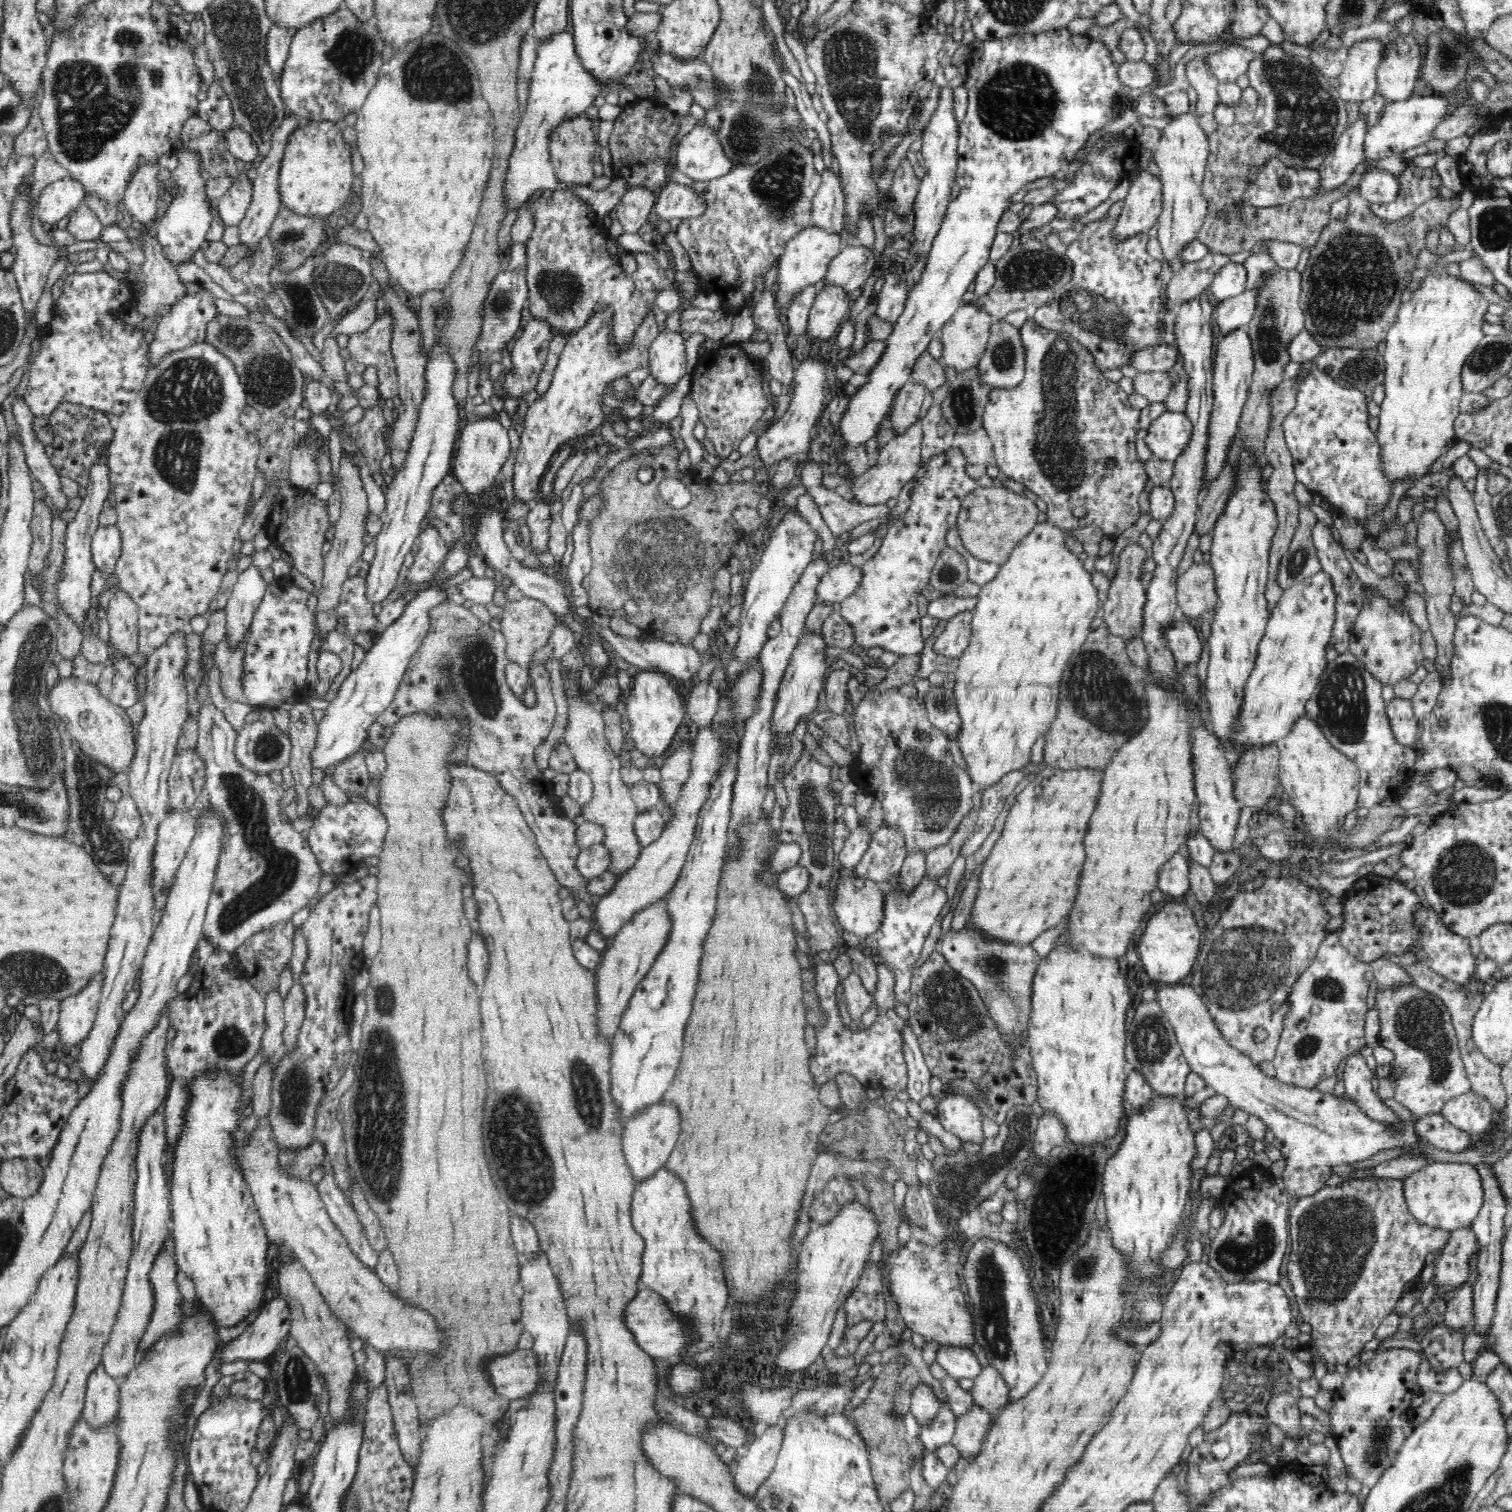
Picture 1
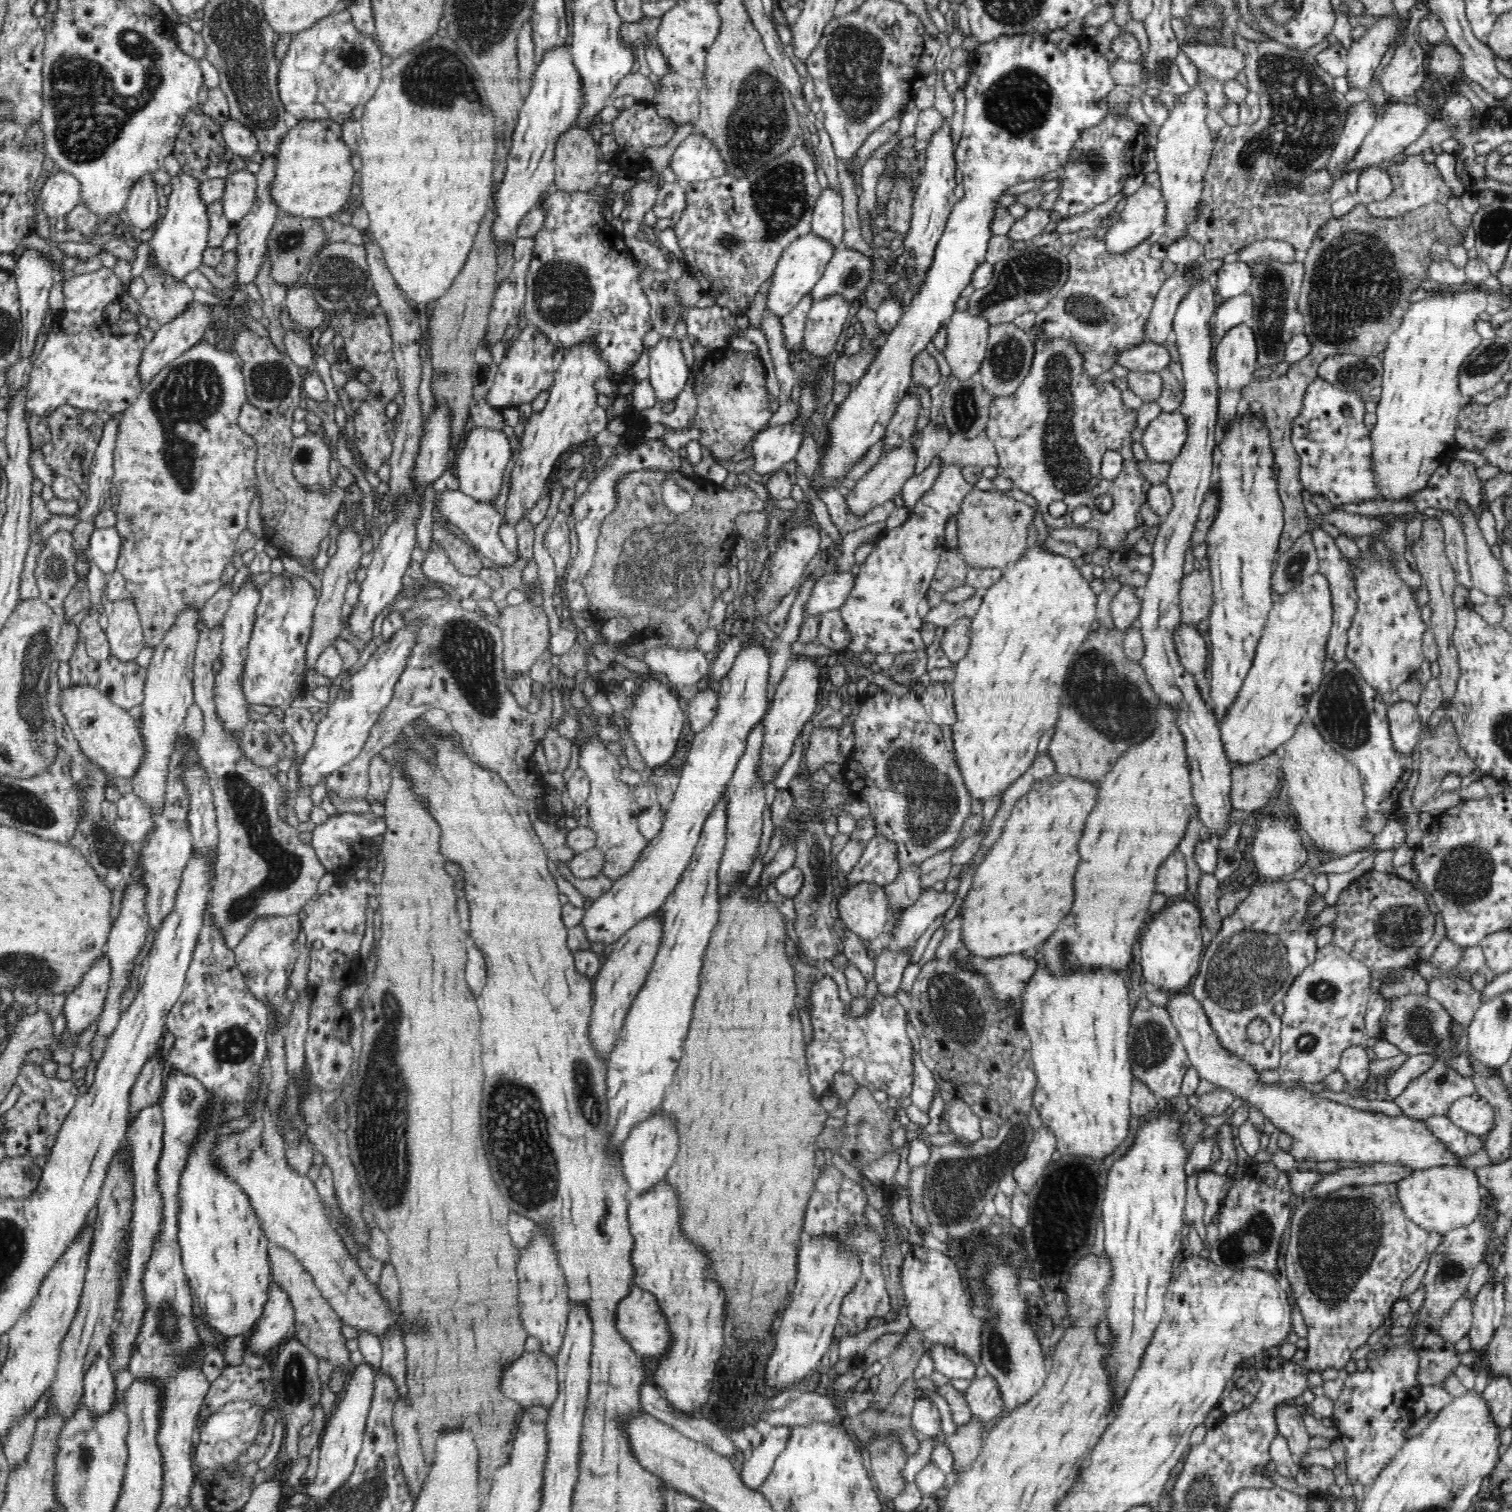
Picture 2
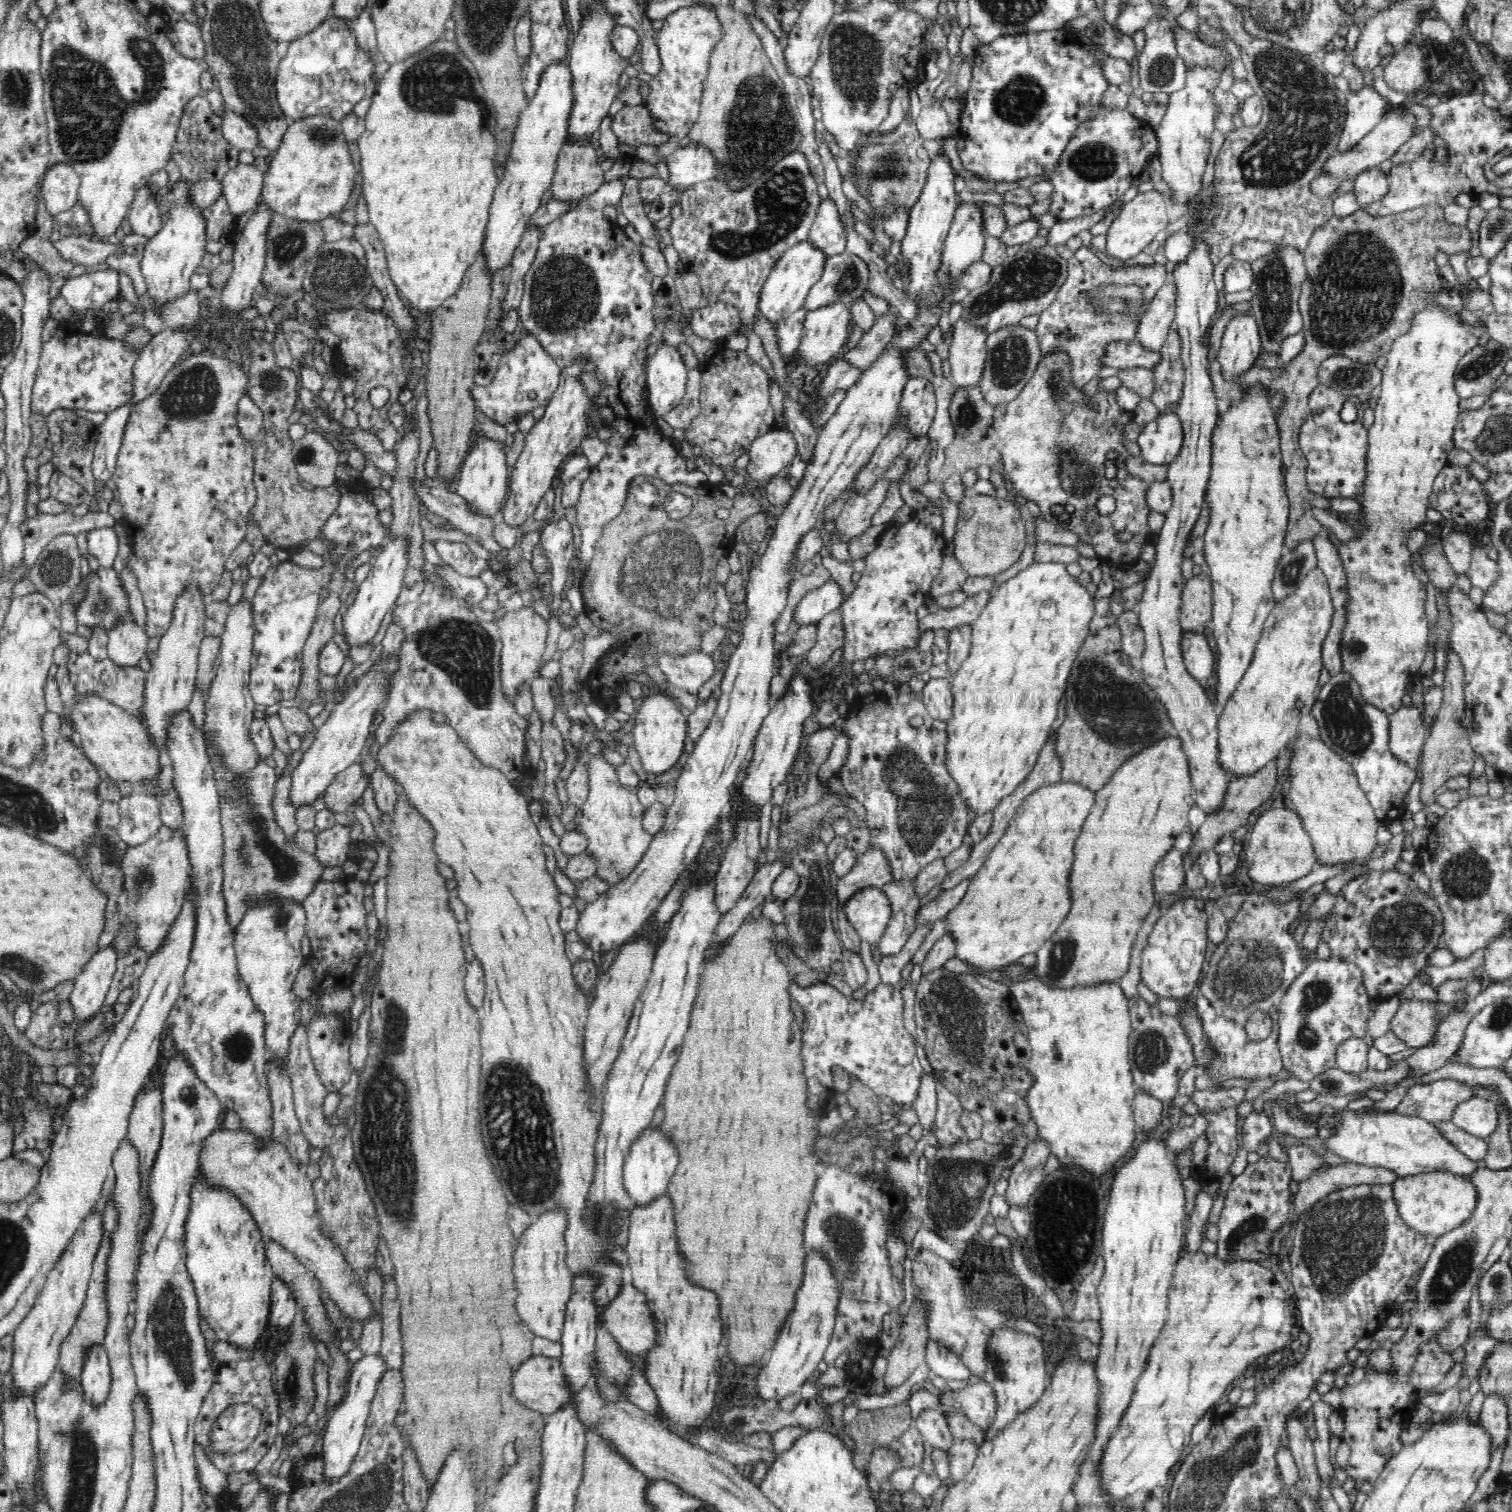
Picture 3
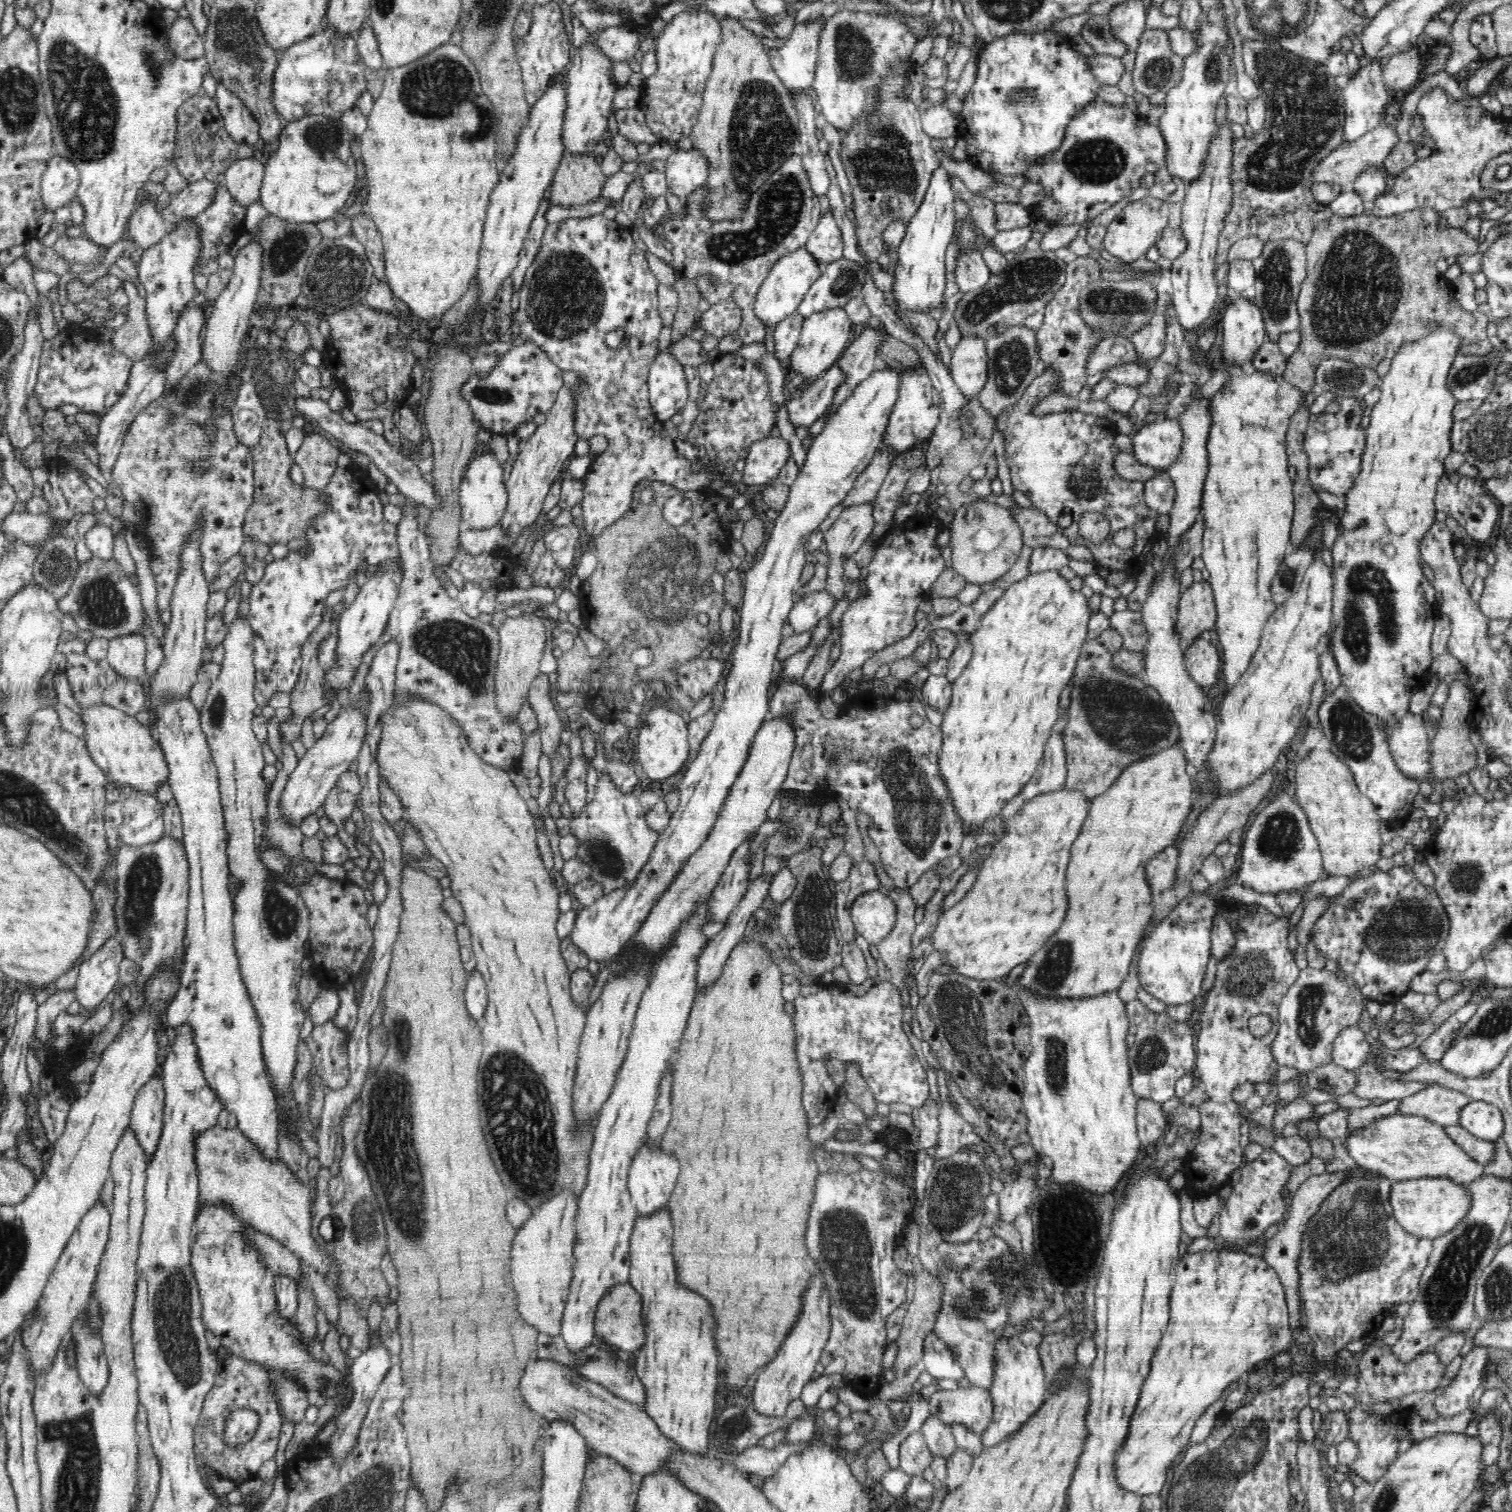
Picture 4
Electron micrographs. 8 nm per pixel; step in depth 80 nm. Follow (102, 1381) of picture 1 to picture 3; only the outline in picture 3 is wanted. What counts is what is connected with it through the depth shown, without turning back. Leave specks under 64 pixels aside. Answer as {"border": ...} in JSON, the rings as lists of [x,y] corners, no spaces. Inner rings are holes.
{"border":[[[96,1344],[88,1350],[80,1383],[86,1400],[96,1406],[106,1402],[110,1392],[111,1370],[107,1349],[102,1344]]]}

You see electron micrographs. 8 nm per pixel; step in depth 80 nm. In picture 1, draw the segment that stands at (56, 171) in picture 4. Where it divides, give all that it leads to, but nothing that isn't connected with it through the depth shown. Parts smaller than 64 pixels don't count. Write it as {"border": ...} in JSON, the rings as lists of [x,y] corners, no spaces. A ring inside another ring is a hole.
{"border":[[[72,177],[56,180],[48,184],[43,188],[42,194],[38,198],[38,218],[47,229],[51,230],[59,220],[69,216],[78,206],[83,204],[85,194],[83,184]]]}

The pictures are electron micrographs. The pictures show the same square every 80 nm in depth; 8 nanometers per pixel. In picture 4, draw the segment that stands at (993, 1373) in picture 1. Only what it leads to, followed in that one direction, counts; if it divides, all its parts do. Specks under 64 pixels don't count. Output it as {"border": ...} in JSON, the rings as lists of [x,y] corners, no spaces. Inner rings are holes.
{"border":[[[974,1386],[938,1390],[929,1396],[928,1407],[944,1424],[962,1424],[978,1435],[988,1428],[994,1412],[990,1391]]]}

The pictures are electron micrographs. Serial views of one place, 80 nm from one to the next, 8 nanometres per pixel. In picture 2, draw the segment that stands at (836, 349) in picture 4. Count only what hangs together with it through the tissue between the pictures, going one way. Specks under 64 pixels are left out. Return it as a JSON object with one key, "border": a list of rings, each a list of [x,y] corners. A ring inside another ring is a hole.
{"border":[[[839,294],[812,303],[803,334],[802,346],[806,352],[826,358],[835,351],[842,330],[850,323],[848,308],[850,302]]]}

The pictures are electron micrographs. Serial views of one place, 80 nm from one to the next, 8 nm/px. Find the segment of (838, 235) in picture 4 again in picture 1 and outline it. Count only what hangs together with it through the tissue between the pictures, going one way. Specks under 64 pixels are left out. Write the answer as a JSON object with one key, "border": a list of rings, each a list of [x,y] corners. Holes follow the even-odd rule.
{"border":[[[828,167],[821,174],[821,185],[812,205],[811,218],[814,225],[828,232],[840,233],[844,230],[845,194],[841,179]]]}

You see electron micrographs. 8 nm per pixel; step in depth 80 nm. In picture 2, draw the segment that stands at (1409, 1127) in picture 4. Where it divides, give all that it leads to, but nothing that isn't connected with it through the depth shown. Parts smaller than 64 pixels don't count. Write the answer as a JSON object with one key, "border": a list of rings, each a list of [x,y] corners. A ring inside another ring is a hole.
{"border":[[[1188,990],[1168,994],[1165,1009],[1174,1022],[1180,1041],[1188,1054],[1191,1067],[1200,1078],[1214,1084],[1217,1089],[1228,1091],[1238,1100],[1246,1101],[1249,1107],[1258,1108],[1278,1128],[1292,1137],[1289,1153],[1294,1161],[1337,1162],[1352,1161],[1369,1163],[1394,1163],[1413,1171],[1428,1170],[1440,1166],[1461,1166],[1460,1157],[1446,1147],[1428,1130],[1425,1121],[1406,1115],[1389,1116],[1371,1113],[1338,1102],[1320,1098],[1303,1088],[1286,1087],[1284,1084],[1260,1084],[1259,1074],[1244,1060],[1233,1056],[1220,1043],[1211,1028],[1204,1007]]]}

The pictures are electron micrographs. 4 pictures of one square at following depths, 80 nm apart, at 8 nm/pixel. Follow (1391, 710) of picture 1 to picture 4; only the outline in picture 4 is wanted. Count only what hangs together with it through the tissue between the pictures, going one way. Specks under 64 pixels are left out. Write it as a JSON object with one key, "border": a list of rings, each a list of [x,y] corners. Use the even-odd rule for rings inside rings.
{"border":[[[1408,713],[1393,728],[1388,741],[1394,762],[1404,775],[1414,781],[1428,780],[1431,774],[1430,741],[1422,716]]]}

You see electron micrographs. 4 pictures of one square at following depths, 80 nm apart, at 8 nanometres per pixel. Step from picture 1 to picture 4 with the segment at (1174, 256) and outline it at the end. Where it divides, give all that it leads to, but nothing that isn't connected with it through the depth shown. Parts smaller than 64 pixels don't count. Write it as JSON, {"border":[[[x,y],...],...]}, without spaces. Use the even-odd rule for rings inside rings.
{"border":[[[1223,9],[1210,10],[1206,16],[1199,19],[1199,30],[1192,32],[1198,47],[1191,56],[1184,58],[1181,82],[1168,90],[1165,112],[1159,120],[1162,137],[1166,141],[1165,168],[1170,176],[1184,180],[1184,184],[1196,180],[1202,174],[1202,166],[1210,144],[1219,128],[1216,125],[1216,109],[1222,98],[1230,74],[1237,74],[1230,69],[1231,62],[1224,46],[1228,42],[1226,21]]]}

